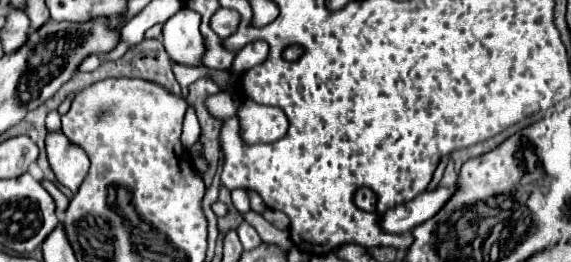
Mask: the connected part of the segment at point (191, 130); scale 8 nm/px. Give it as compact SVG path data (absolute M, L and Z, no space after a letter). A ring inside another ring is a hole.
M189 105L184 117L181 134L181 141L184 147L189 150L199 140L200 134L201 128L195 109L193 106Z

